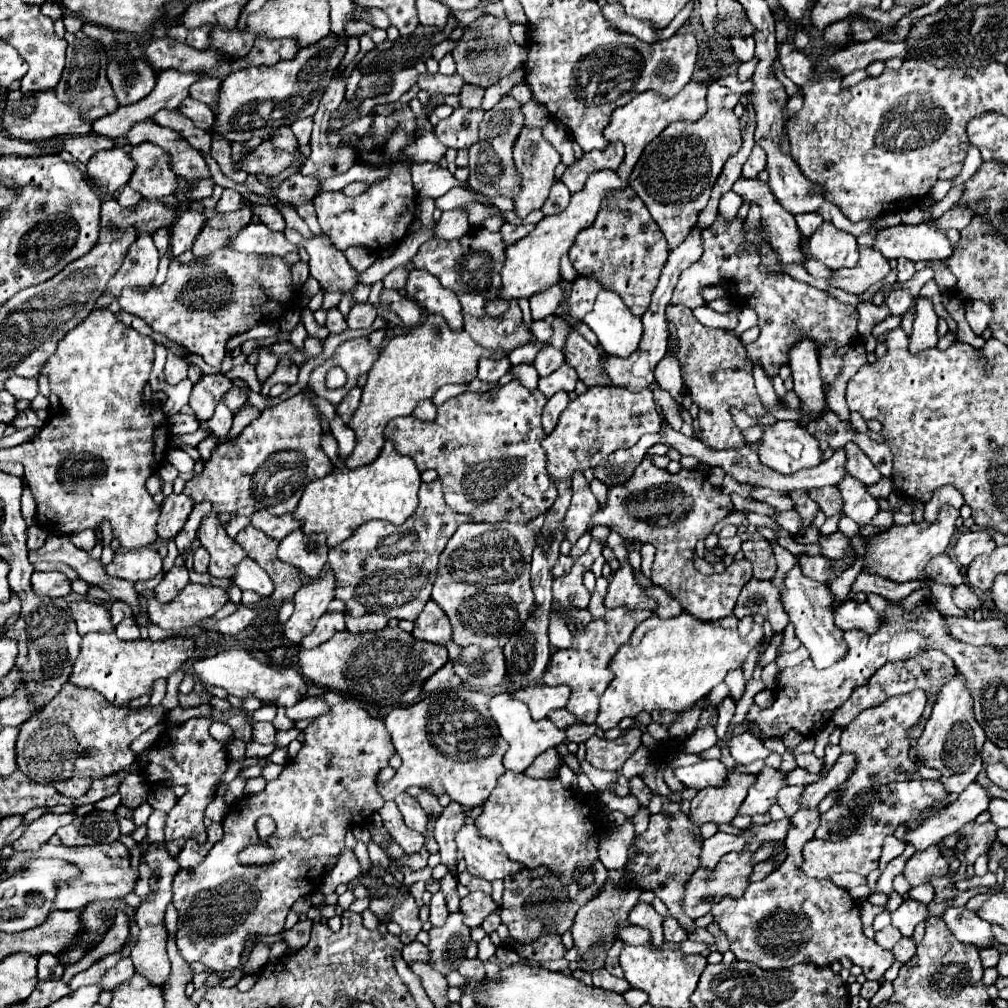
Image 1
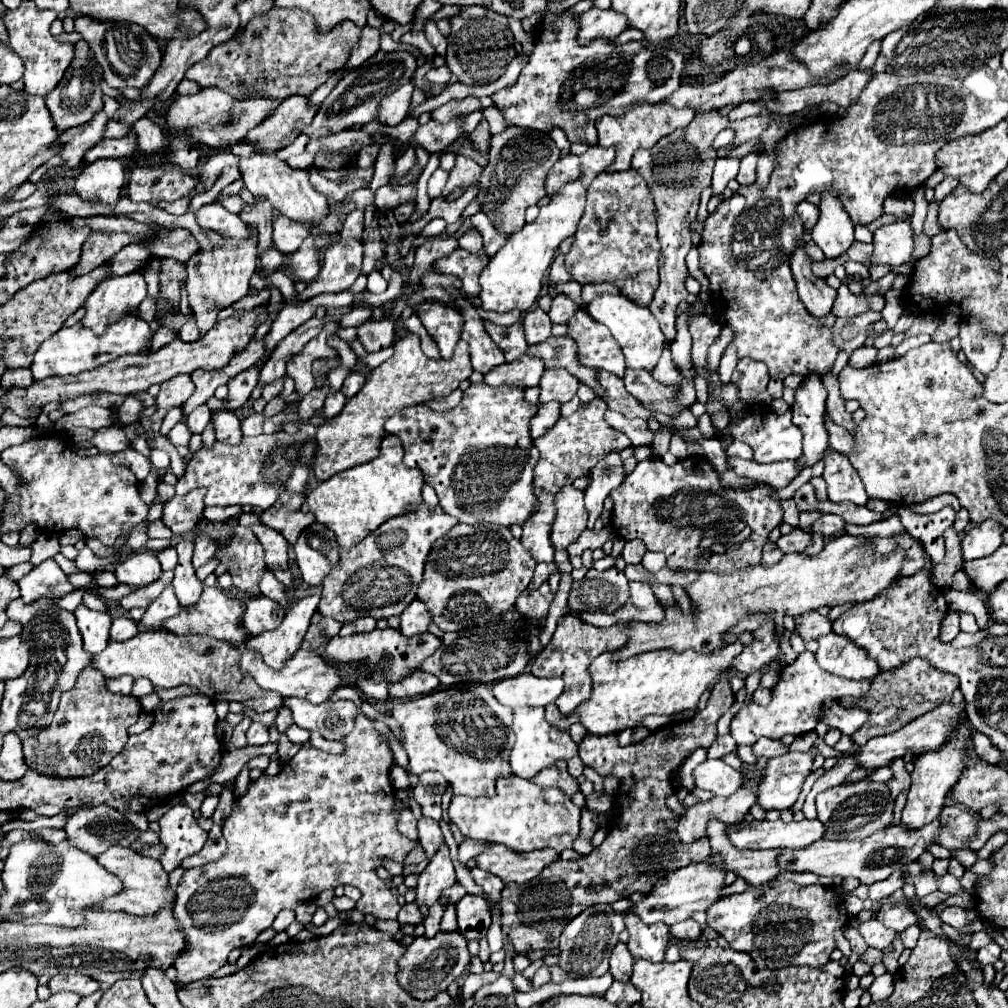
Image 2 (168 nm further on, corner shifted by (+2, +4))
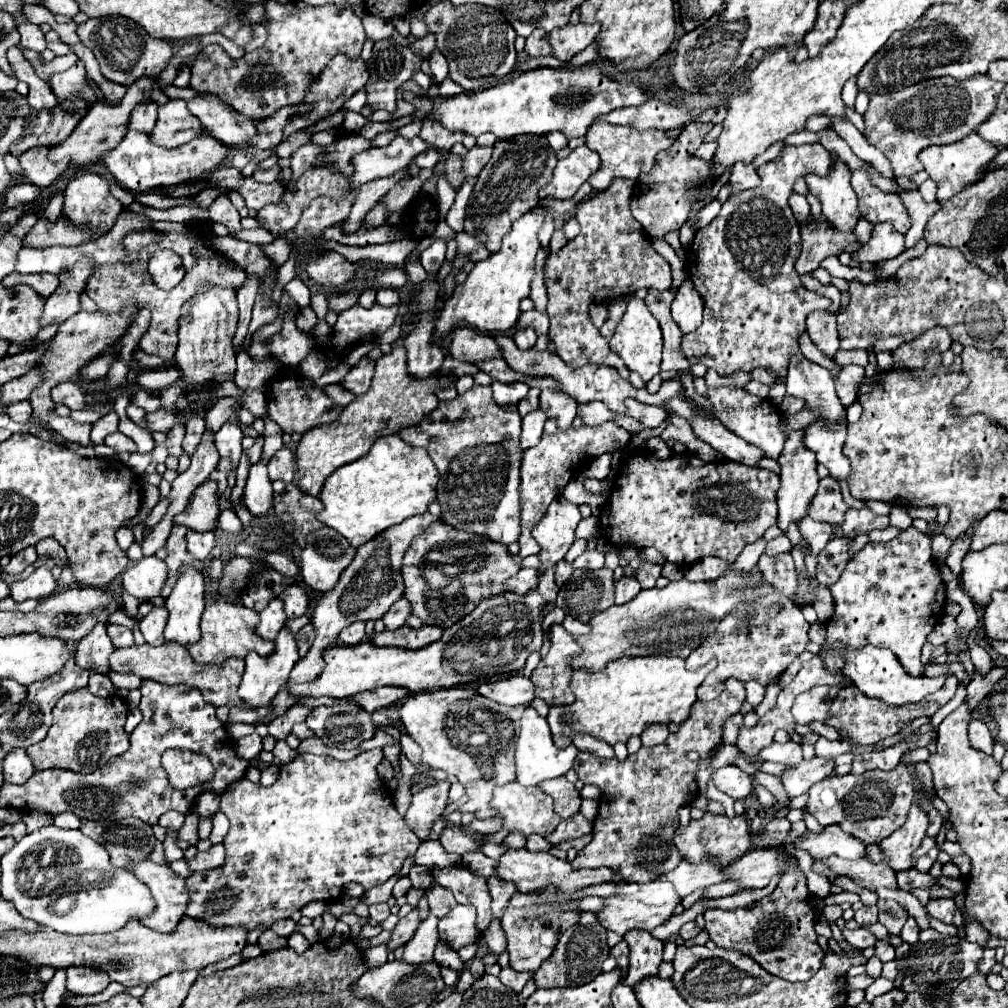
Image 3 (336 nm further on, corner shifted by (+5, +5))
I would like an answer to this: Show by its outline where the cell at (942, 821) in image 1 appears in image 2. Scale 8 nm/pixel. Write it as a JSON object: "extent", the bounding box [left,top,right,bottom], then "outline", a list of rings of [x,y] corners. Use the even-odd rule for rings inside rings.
{"extent":[777,822,937,884],"outline":[[[931,822],[921,830],[903,830],[903,826],[891,826],[889,830],[881,830],[865,838],[865,842],[825,840],[805,850],[779,850],[777,864],[781,870],[789,872],[813,872],[817,876],[841,876],[841,878],[851,876],[861,880],[861,884],[875,884],[885,880],[893,870],[901,868],[903,862],[915,862],[933,842],[935,834],[937,834],[937,822]]]}

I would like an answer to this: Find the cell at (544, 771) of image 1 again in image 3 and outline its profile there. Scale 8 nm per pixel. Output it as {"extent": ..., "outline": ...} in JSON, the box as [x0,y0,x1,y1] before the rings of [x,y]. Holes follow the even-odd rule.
{"extent":[540,775,580,819],"outline":[[[564,775],[544,781],[540,787],[544,793],[548,793],[554,799],[554,811],[562,819],[568,819],[580,811],[580,793],[574,787],[574,783],[570,783]]]}

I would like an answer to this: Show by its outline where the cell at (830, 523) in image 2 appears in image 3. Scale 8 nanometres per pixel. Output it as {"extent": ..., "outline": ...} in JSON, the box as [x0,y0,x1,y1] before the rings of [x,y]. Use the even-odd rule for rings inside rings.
{"extent":[840,507,888,537],"outline":[[[868,507],[866,509],[850,509],[850,511],[846,511],[846,519],[840,527],[842,527],[842,533],[846,537],[856,537],[856,535],[868,533],[872,529],[888,527],[888,517],[876,515]]]}

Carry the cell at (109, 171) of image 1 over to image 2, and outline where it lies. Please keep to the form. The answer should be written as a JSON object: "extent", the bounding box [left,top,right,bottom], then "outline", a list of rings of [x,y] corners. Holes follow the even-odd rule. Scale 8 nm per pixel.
{"extent":[75,160,125,206],"outline":[[[97,160],[83,168],[77,176],[75,192],[87,202],[103,202],[115,206],[121,198],[125,182],[125,166],[121,160]]]}

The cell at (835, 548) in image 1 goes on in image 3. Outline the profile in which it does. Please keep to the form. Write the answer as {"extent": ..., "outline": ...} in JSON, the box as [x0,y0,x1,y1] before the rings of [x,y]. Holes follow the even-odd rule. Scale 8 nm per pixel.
{"extent":[766,535,792,555],"outline":[[[782,535],[782,537],[776,537],[776,539],[768,541],[768,545],[766,545],[766,553],[768,553],[768,555],[786,553],[786,551],[790,551],[790,549],[792,549],[792,543],[790,543],[790,539],[788,539],[786,535]]]}

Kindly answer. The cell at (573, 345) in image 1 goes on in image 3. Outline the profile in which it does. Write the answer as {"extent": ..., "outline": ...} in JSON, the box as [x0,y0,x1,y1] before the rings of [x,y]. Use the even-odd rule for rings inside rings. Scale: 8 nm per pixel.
{"extent":[626,399,668,429],"outline":[[[626,399],[626,415],[628,417],[634,417],[636,421],[640,421],[642,425],[650,427],[650,429],[656,429],[666,417],[668,413],[664,411],[662,413],[662,407],[654,407],[654,405],[644,405],[636,399]]]}

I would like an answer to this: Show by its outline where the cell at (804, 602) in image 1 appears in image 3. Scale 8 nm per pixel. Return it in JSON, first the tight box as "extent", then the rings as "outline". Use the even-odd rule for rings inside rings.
{"extent":[826,641,946,705],"outline":[[[840,641],[832,643],[826,647],[828,653],[838,653],[844,659],[844,667],[842,673],[846,677],[852,679],[852,683],[868,697],[876,697],[876,699],[884,699],[890,705],[904,705],[904,703],[916,703],[920,699],[924,699],[926,695],[938,691],[944,685],[946,677],[936,677],[930,679],[926,675],[920,677],[912,677],[910,673],[906,673],[906,669],[902,667],[902,663],[898,661],[898,657],[894,657],[894,653],[890,649],[882,649],[882,647],[874,647],[874,645],[866,645],[864,649],[850,649],[844,647]]]}

